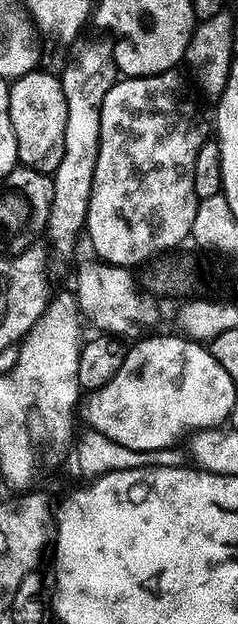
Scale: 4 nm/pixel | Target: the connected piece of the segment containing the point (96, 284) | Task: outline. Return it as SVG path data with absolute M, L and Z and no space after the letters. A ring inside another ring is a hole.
M91 260L92 262L84 262L81 264L80 267L76 270L76 286L74 285L74 293L76 295L77 304L79 306L79 313L83 315L85 319L86 317L89 318L90 321L93 322L94 325L97 326L97 331L103 332L105 335L108 336L125 336L124 334L128 334L131 332L132 329L135 328L135 326L152 326L155 324L156 321L160 318L160 310L158 307L156 307L157 299L153 297L151 293L143 294L142 291L140 291L140 286L138 283L136 283L135 278L132 276L133 271L129 269L129 267L126 266L111 266L109 262L104 262L101 260Z

